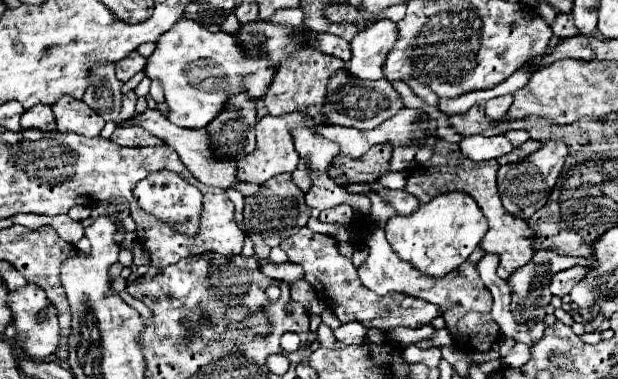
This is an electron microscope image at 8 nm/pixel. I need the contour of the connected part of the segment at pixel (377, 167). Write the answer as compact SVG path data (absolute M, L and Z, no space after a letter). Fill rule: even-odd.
M377 145L359 159L337 155L331 161L327 173L341 187L351 183L375 183L381 173L389 171L391 151L393 151L391 145Z

